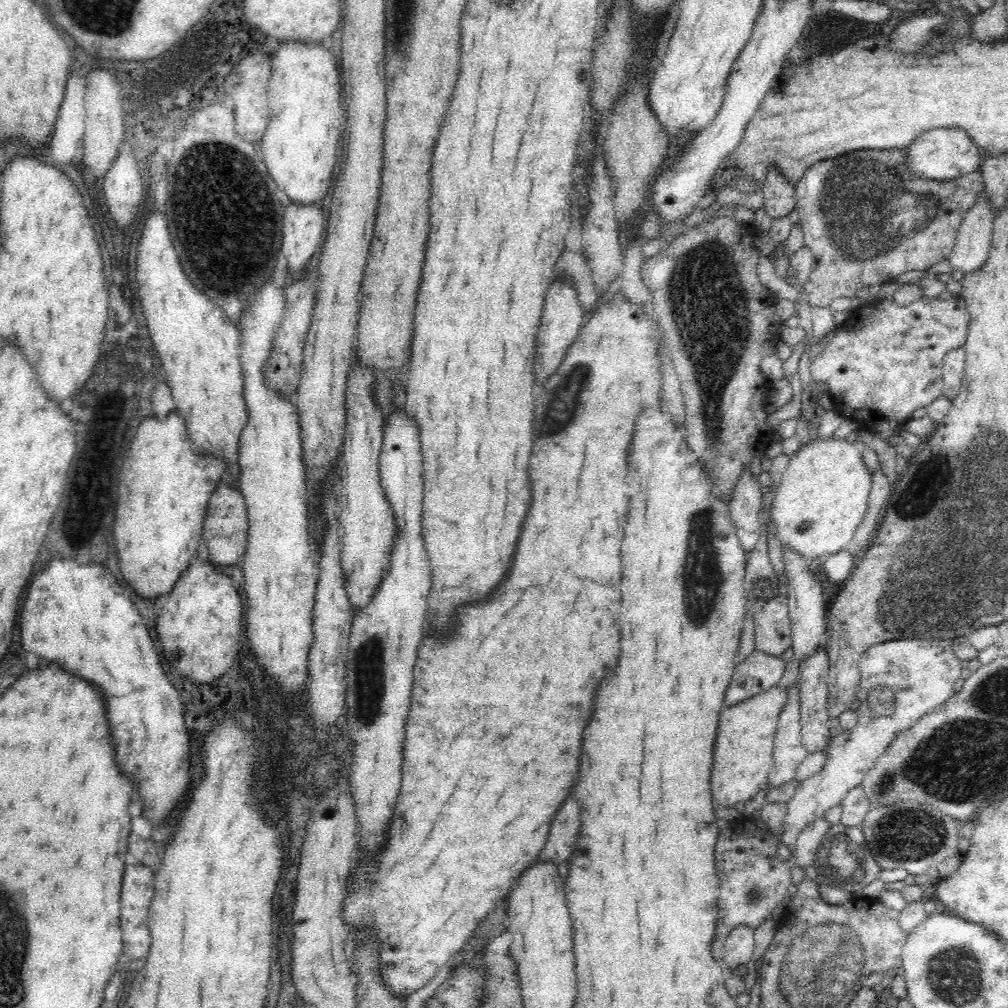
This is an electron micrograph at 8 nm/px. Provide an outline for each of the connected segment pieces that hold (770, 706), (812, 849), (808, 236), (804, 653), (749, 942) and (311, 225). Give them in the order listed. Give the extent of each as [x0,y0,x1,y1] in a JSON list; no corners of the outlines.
[[710,685,788,807],[795,815,832,867],[794,149,985,308],[781,545,827,664],[721,925,754,969],[282,200,324,272]]

